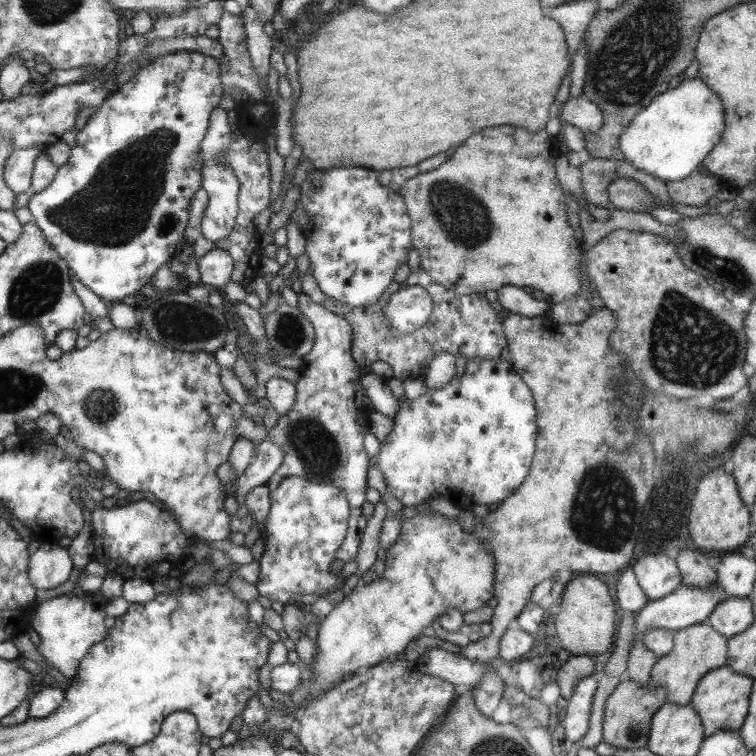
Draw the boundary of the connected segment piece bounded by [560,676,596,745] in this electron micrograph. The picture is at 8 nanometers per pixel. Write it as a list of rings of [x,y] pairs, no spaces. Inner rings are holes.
[[[587,676],[577,683],[576,690],[565,707],[564,716],[560,723],[563,726],[564,743],[581,741],[587,733],[591,708],[591,700],[596,688],[596,676]]]

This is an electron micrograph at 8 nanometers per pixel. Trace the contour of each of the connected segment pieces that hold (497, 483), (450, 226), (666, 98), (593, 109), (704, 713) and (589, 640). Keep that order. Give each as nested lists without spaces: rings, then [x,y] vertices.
[[[473,357],[471,361],[466,362],[465,370],[460,378],[454,376],[444,387],[427,389],[417,399],[407,399],[402,396],[399,402],[399,410],[395,418],[393,418],[395,421],[393,430],[389,431],[389,436],[385,441],[380,442],[379,451],[376,454],[376,466],[383,476],[386,492],[399,500],[402,507],[418,505],[420,504],[419,502],[435,498],[435,496],[447,498],[458,509],[471,510],[475,504],[485,504],[489,507],[494,507],[501,500],[511,495],[517,486],[523,482],[525,476],[527,476],[535,450],[535,432],[537,432],[536,406],[531,389],[521,381],[521,378],[516,374],[509,361],[505,361],[499,357],[494,359]]]
[[[495,126],[481,130],[477,136],[473,134],[432,171],[402,180],[396,191],[404,198],[412,217],[412,244],[419,253],[422,271],[432,281],[461,295],[497,291],[505,286],[529,286],[541,290],[549,305],[573,299],[581,288],[577,268],[582,256],[573,230],[567,226],[565,196],[553,172],[558,154],[559,146],[545,130],[529,132],[514,126]]]
[[[697,77],[685,78],[681,84],[676,84],[652,102],[649,108],[645,107],[633,117],[620,136],[619,149],[623,154],[623,161],[661,182],[683,180],[700,167],[704,156],[721,140],[721,102]]]
[[[587,97],[567,98],[559,108],[559,120],[579,128],[582,133],[597,132],[603,124],[601,109]]]
[[[727,663],[715,668],[715,670],[705,672],[705,675],[701,676],[689,706],[693,708],[697,717],[700,717],[705,738],[717,731],[739,732],[748,716],[748,702],[751,698],[752,684],[753,678],[733,672]]]
[[[574,575],[564,586],[561,612],[557,614],[555,630],[567,652],[577,655],[600,655],[611,646],[615,634],[615,614],[609,588],[591,575]]]

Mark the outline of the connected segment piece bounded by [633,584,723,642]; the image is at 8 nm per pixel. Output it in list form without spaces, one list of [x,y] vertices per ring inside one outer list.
[[[681,584],[675,591],[663,596],[663,598],[648,600],[645,606],[635,613],[635,621],[633,621],[635,636],[633,636],[633,642],[640,640],[641,634],[645,630],[651,630],[651,628],[665,628],[677,631],[693,624],[705,622],[708,616],[712,614],[717,603],[721,603],[721,595],[723,595],[723,590],[721,590],[719,584],[713,584],[713,588],[695,588],[695,586]]]

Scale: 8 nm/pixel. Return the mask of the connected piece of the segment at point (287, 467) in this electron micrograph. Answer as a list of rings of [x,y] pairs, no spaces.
[[[299,294],[297,309],[307,320],[311,321],[314,330],[314,340],[311,350],[300,357],[302,361],[298,372],[301,373],[299,380],[294,382],[295,386],[295,403],[291,405],[291,412],[280,416],[277,419],[277,425],[267,431],[267,440],[271,444],[275,444],[281,452],[283,452],[283,461],[277,467],[277,470],[272,474],[264,484],[268,492],[277,488],[281,479],[289,476],[301,476],[309,482],[319,482],[319,484],[331,484],[335,488],[339,488],[341,492],[345,492],[348,499],[348,507],[350,510],[348,516],[348,528],[339,549],[336,552],[336,559],[341,562],[353,561],[357,556],[357,551],[360,550],[359,538],[364,534],[365,518],[359,512],[361,504],[365,502],[365,474],[367,474],[367,454],[363,452],[363,436],[365,436],[365,424],[367,424],[367,415],[369,411],[363,412],[364,392],[359,392],[359,386],[355,386],[355,380],[359,380],[359,368],[355,366],[355,362],[351,360],[351,352],[347,354],[347,350],[351,350],[351,326],[345,320],[345,317],[339,316],[337,313],[330,312],[324,306],[314,304],[305,294]]]

